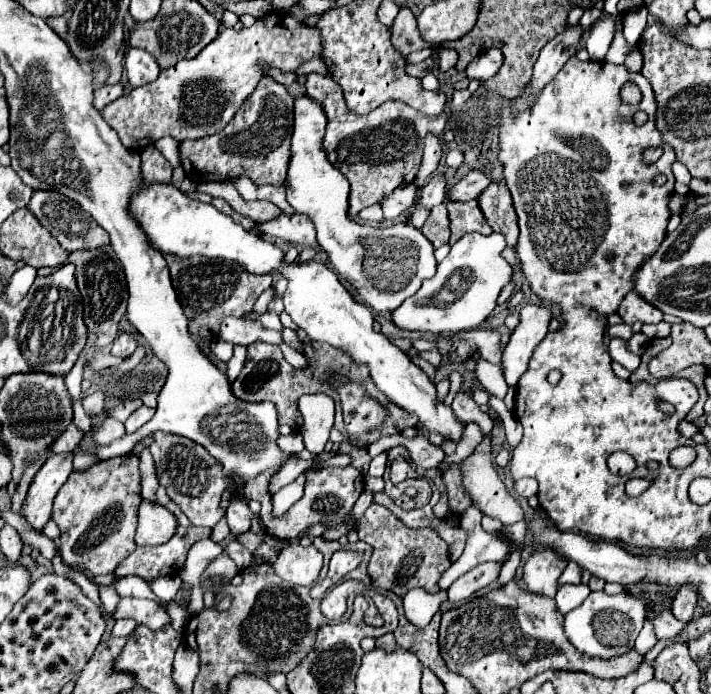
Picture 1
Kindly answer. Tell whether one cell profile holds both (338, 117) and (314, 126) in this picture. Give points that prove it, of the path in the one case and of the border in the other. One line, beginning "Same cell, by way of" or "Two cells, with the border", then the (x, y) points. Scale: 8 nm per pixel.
Two cells, with the border (307, 94), (309, 97), (314, 97), (317, 101), (321, 102), (327, 116), (328, 123), (325, 136), (323, 137), (322, 148), (330, 163)

